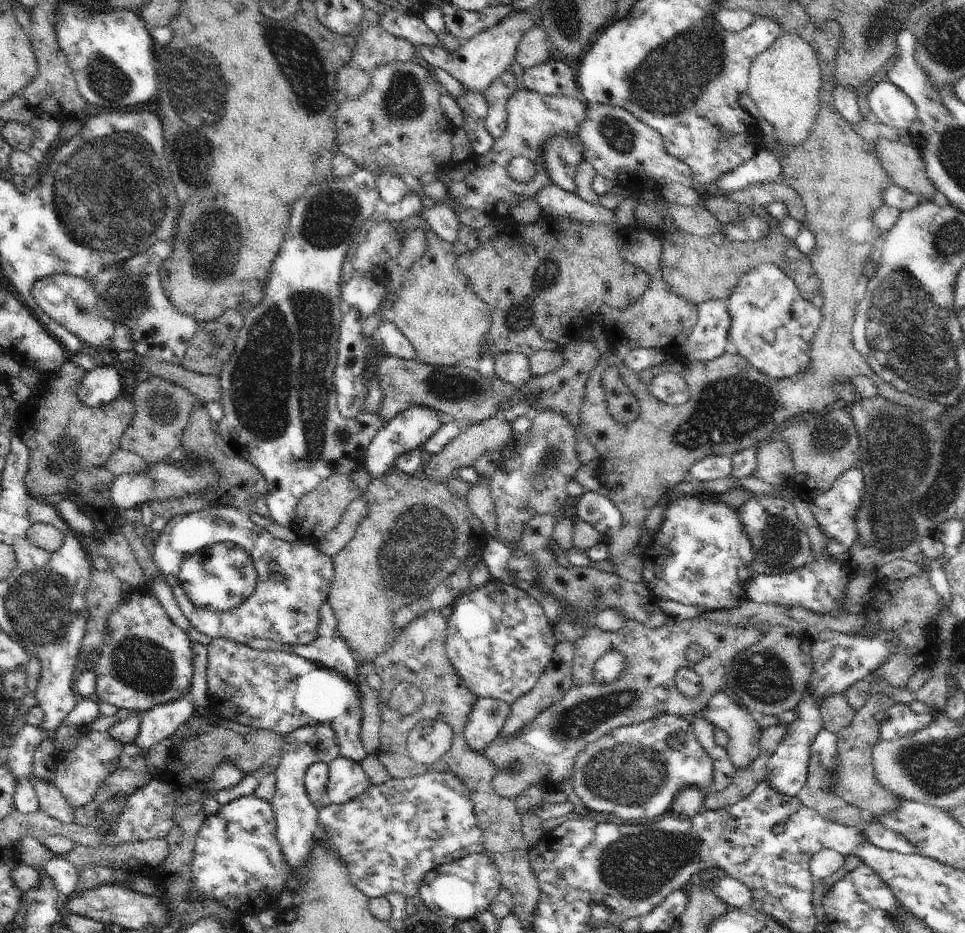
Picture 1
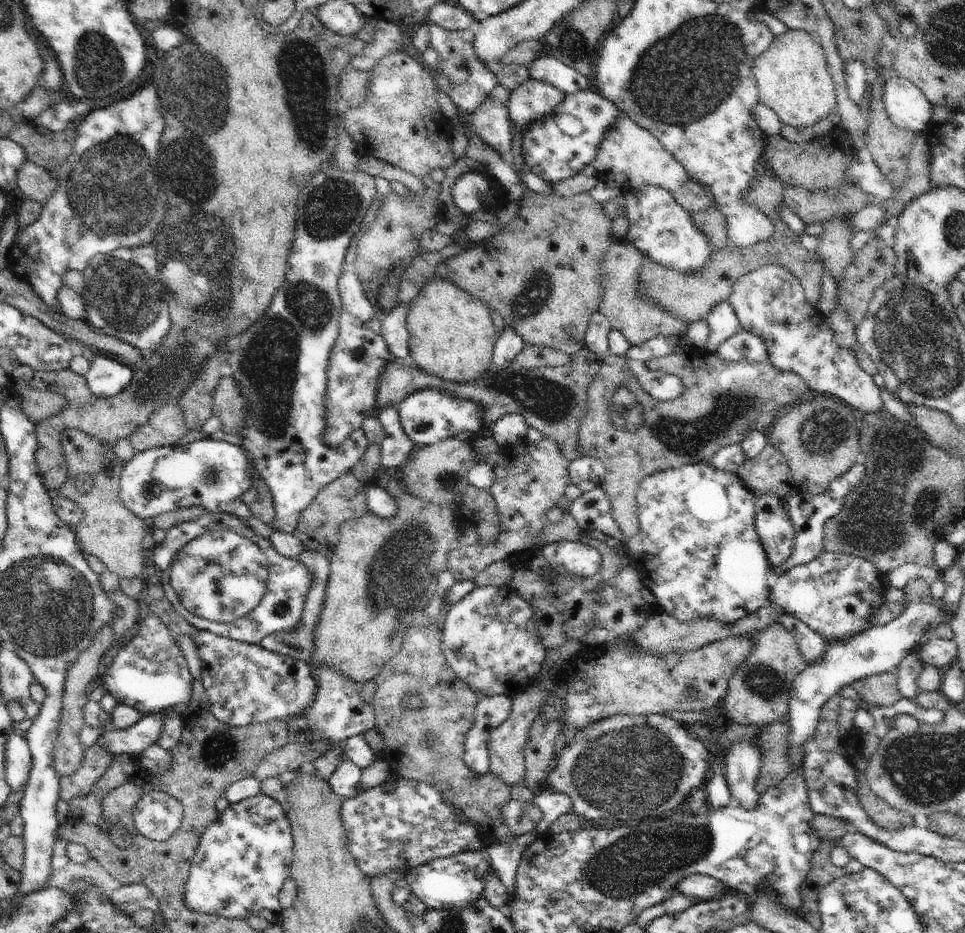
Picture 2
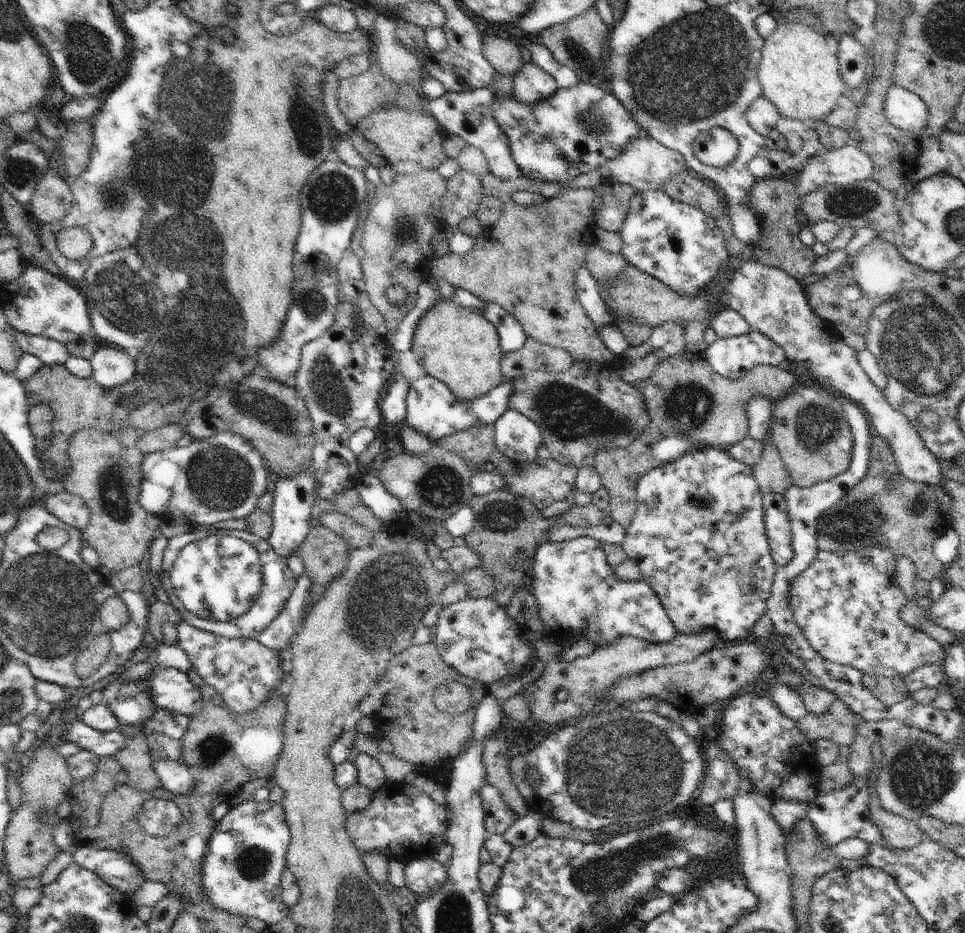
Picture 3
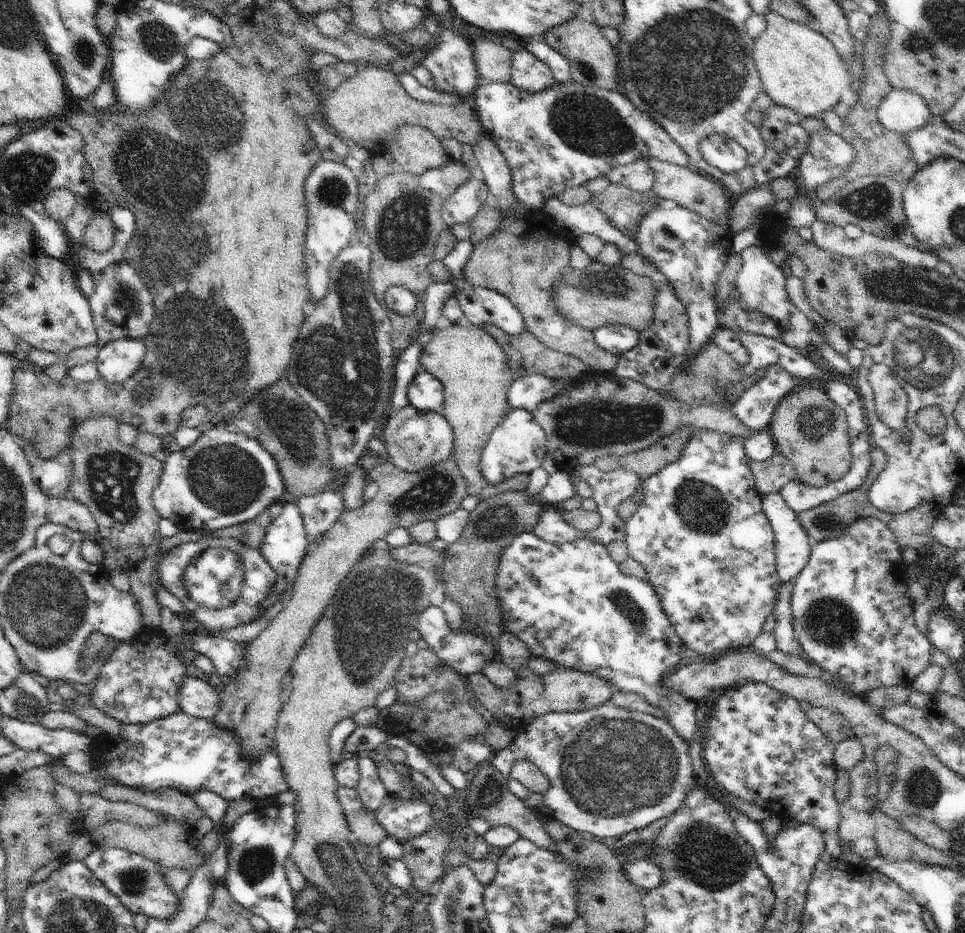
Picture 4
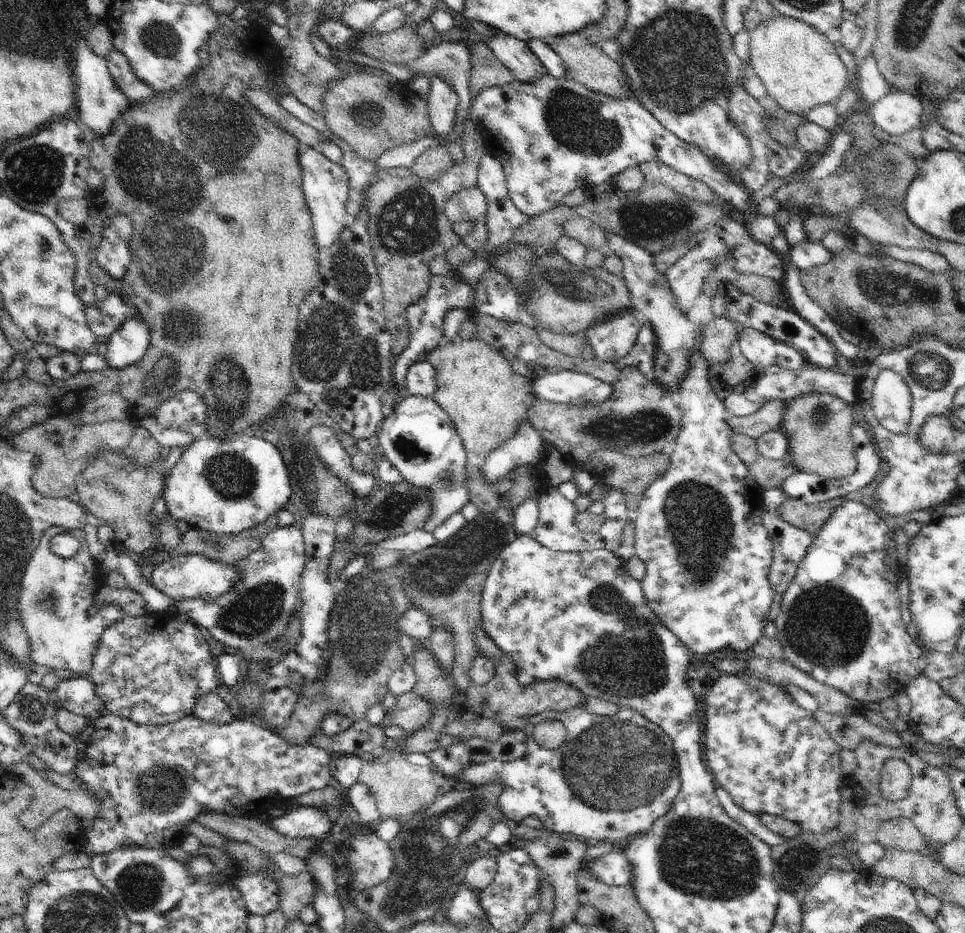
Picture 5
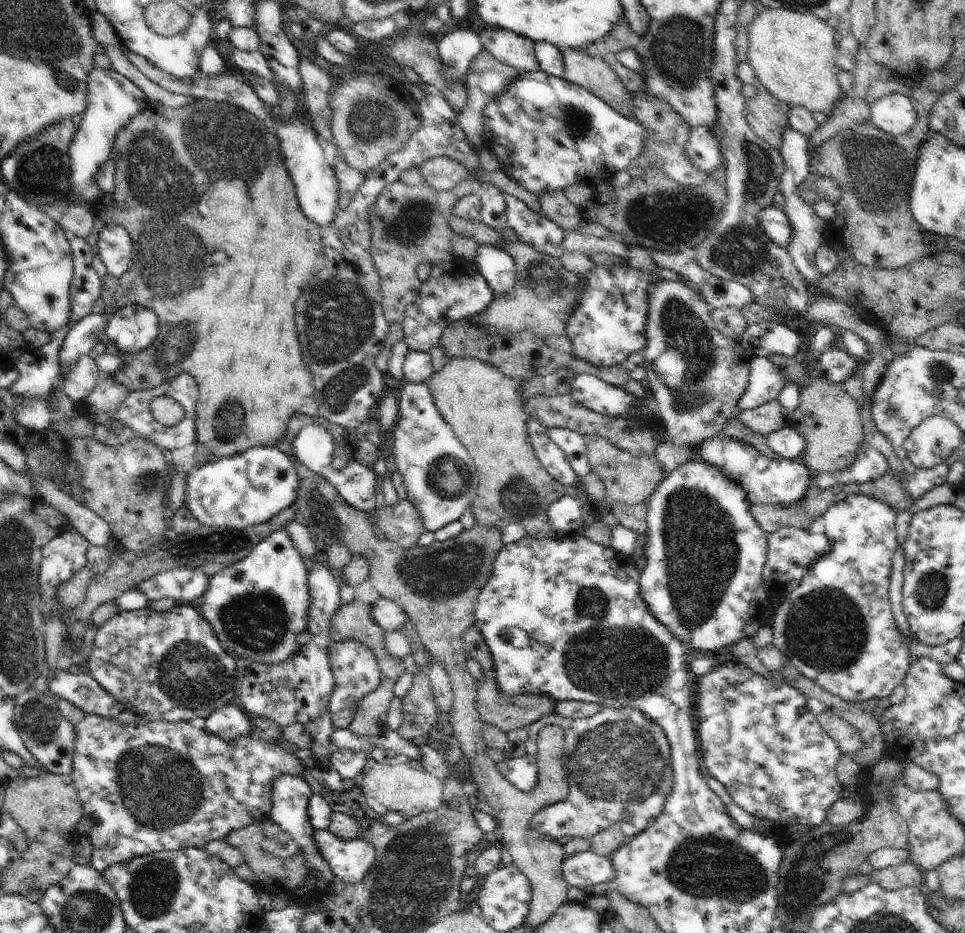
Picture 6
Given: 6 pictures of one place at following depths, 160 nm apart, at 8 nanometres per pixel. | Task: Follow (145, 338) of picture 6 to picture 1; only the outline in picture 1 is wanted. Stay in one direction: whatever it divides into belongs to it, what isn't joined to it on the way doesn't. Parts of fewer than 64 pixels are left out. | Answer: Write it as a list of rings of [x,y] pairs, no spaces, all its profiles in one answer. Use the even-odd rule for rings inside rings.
[[[104,364],[85,373],[77,395],[89,407],[104,406],[112,402],[124,388],[122,372]]]

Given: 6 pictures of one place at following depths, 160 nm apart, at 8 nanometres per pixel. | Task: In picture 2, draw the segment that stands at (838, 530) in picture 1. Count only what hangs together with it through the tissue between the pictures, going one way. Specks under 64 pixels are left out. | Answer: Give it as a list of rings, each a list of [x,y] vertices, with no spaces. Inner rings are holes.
[[[862,459],[857,460],[846,474],[835,478],[823,493],[804,495],[796,489],[792,489],[786,500],[788,514],[791,518],[795,537],[793,540],[791,558],[786,564],[772,570],[773,577],[781,577],[795,566],[812,562],[823,551],[823,530],[829,518],[836,516],[845,504],[845,498],[854,490],[865,475],[865,466]]]

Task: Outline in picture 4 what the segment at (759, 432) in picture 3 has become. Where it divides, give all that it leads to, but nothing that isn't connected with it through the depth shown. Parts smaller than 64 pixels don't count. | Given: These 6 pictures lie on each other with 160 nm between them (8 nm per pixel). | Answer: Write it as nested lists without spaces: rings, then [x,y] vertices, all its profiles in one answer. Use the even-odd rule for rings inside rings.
[[[774,364],[765,370],[764,376],[754,386],[750,386],[736,400],[736,404],[730,410],[751,431],[766,431],[769,429],[776,406],[788,394],[795,392],[793,380],[786,370]]]

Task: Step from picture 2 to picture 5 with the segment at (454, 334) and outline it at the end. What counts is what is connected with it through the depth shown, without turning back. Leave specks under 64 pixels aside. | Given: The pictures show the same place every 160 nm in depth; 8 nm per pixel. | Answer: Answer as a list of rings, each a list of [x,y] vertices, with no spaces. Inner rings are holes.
[[[480,339],[448,343],[430,351],[426,360],[432,364],[436,373],[436,392],[431,398],[450,415],[463,440],[467,452],[465,483],[469,488],[469,500],[477,506],[480,514],[496,512],[506,504],[514,514],[514,510],[524,500],[529,498],[538,502],[549,486],[549,480],[539,463],[518,466],[518,476],[514,476],[510,496],[507,496],[508,490],[494,490],[492,483],[485,481],[482,470],[487,455],[512,438],[517,428],[527,420],[529,397],[533,394],[533,379],[519,375],[499,352]]]

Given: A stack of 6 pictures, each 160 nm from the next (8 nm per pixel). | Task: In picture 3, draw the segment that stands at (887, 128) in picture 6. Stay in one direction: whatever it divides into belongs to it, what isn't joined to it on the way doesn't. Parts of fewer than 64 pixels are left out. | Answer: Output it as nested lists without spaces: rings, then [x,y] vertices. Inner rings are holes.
[[[900,85],[889,88],[883,109],[886,120],[898,130],[919,136],[928,126],[929,108],[923,98]]]

